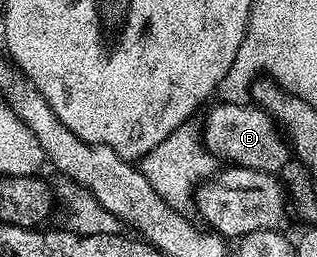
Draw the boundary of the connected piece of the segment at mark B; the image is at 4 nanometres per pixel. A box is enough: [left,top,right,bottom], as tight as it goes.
[202,104,290,174]

